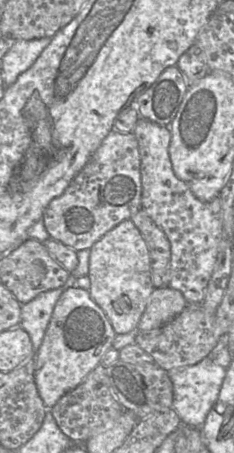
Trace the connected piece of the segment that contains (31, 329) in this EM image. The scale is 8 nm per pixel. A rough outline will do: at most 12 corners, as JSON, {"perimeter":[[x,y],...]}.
{"perimeter":[[62,287],[21,305],[20,327],[31,339],[35,358],[60,295]]}

